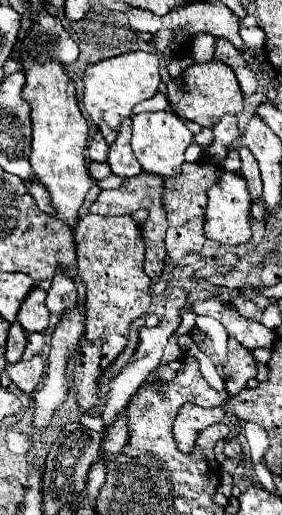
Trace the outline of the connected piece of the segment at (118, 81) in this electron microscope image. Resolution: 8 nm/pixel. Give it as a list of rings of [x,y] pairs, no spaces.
[[[133,51],[119,57],[111,57],[111,59],[87,65],[83,81],[85,81],[83,107],[93,119],[93,123],[99,127],[99,131],[103,133],[105,141],[111,145],[119,133],[121,121],[131,115],[131,109],[137,103],[151,99],[157,93],[161,83],[159,59],[155,53],[147,53],[147,51]]]

